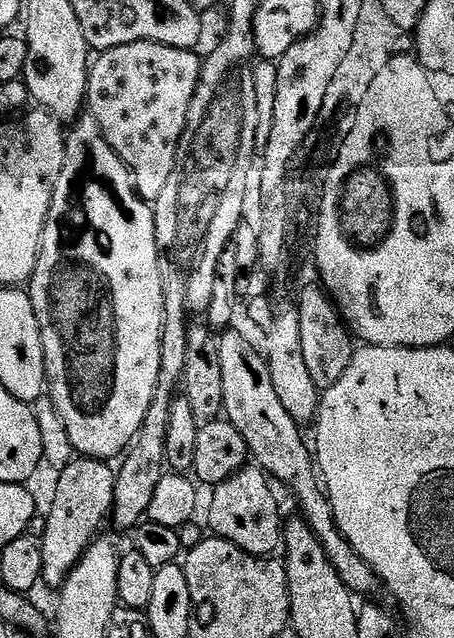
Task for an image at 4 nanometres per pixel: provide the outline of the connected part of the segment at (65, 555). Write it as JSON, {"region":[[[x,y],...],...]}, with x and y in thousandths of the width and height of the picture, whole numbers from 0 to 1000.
{"region":[[[170,716],[159,726],[134,734],[121,788],[99,807],[104,832],[90,843],[90,906],[97,918],[134,922],[163,886],[187,870],[187,862],[225,837],[222,824],[236,820],[249,798],[249,774],[258,759],[258,738],[240,732],[247,730],[229,719]]]}

